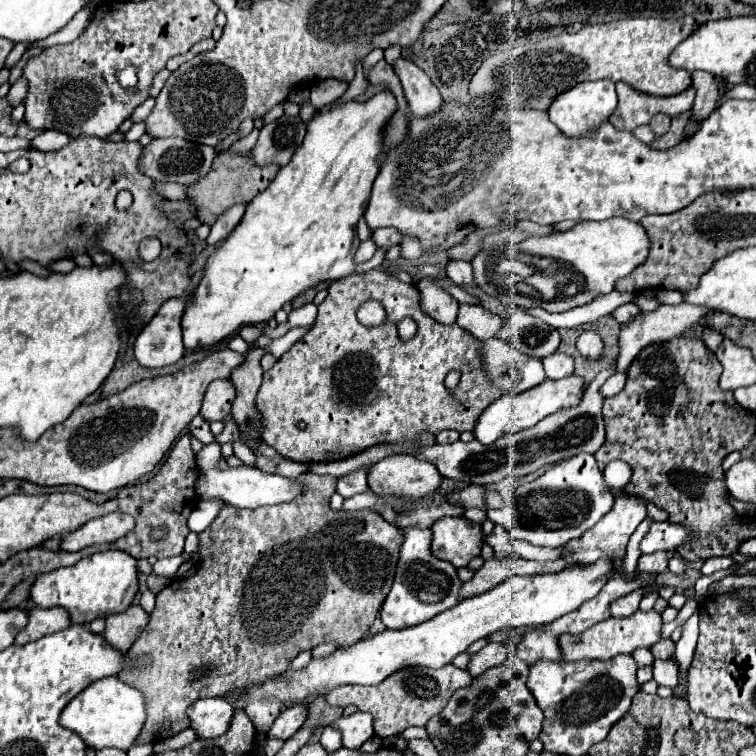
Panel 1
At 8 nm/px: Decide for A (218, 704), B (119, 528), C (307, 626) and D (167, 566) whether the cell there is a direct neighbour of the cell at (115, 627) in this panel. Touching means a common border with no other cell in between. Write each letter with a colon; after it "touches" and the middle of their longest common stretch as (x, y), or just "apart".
A: apart
B: apart
C: touches (139, 635)
D: apart

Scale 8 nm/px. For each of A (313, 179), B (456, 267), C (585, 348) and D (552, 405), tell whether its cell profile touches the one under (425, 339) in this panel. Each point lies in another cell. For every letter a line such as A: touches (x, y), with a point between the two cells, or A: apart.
A: touches (345, 277)
B: apart
C: apart
D: touches (483, 410)

